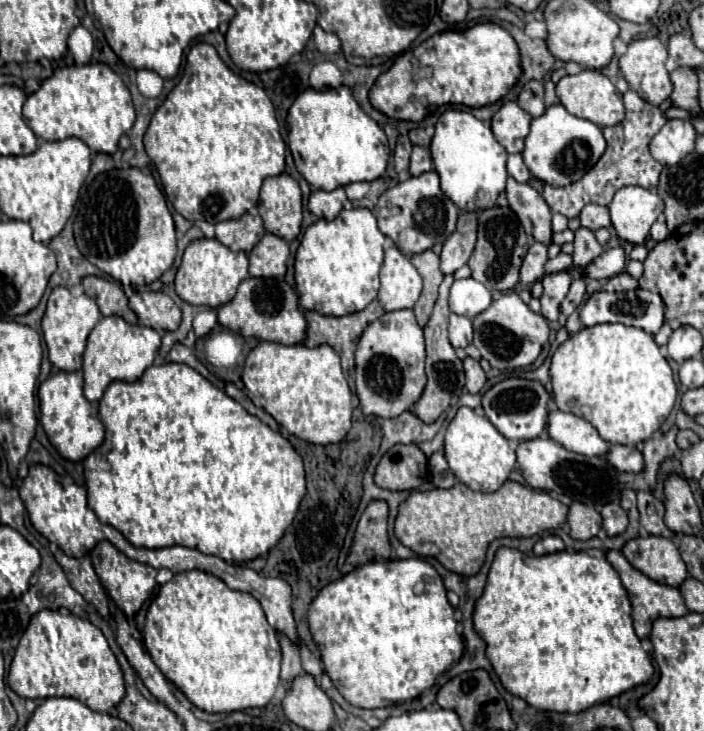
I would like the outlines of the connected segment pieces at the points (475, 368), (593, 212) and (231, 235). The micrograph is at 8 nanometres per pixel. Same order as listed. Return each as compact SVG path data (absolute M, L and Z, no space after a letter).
M465 358L465 360L463 360L463 370L465 370L465 380L467 380L467 384L465 384L467 390L469 390L471 394L481 392L483 384L485 384L485 372L483 372L483 368L479 366L479 362L473 360L473 358Z
M587 204L581 214L579 214L581 226L591 228L591 230L599 230L599 228L611 228L611 218L609 218L609 210L605 206L599 204Z
M247 212L235 220L223 220L215 226L215 238L227 248L239 252L249 252L265 234L261 216L257 212Z

